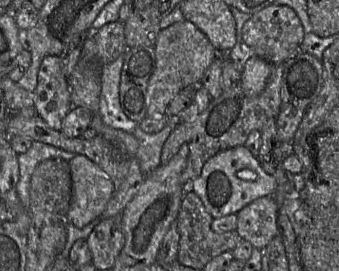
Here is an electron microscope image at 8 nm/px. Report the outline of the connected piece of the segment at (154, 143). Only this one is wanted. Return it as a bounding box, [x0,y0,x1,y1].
[133,118,177,174]

